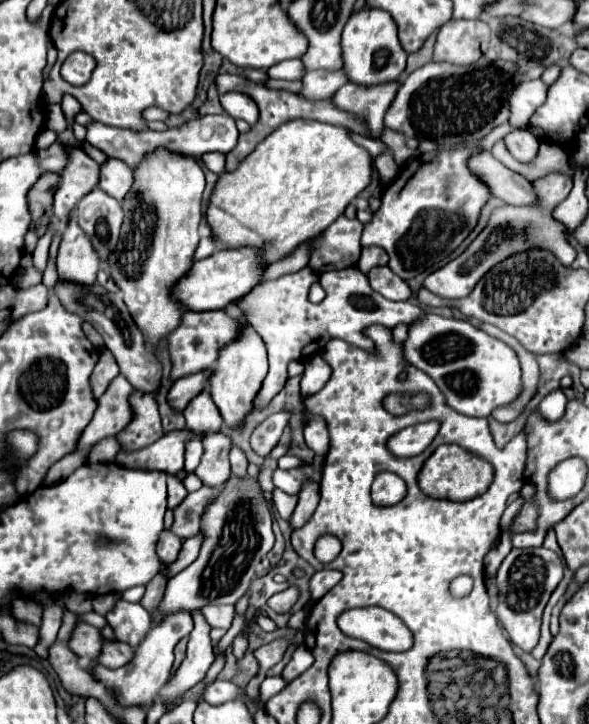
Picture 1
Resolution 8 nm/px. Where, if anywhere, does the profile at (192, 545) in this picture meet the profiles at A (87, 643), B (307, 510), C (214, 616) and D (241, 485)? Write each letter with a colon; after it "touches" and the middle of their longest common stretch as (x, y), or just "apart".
A: apart
B: apart
C: apart
D: touches (194, 559)

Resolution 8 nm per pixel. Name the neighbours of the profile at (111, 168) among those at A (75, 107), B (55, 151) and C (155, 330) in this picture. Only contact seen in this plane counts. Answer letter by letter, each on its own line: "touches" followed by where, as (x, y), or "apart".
A: apart
B: apart
C: touches (130, 187)

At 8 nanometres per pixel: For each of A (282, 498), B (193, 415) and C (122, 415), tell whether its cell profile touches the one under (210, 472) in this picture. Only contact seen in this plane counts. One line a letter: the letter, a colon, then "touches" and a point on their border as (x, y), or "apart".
A: apart
B: touches (211, 433)
C: apart

